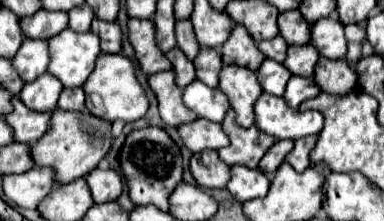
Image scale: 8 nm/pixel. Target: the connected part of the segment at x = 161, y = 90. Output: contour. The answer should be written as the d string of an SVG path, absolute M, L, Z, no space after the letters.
M161 71L149 75L149 87L159 101L159 115L169 127L179 127L183 123L191 123L197 119L183 103L181 103L181 89L173 83L173 71Z

